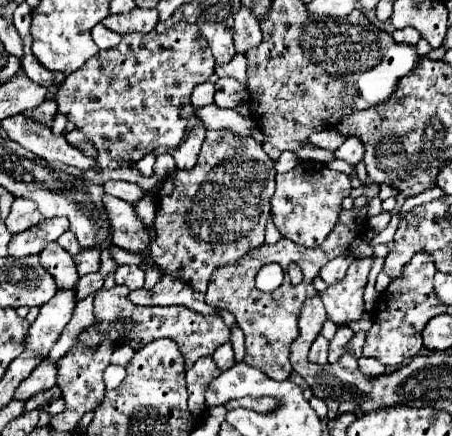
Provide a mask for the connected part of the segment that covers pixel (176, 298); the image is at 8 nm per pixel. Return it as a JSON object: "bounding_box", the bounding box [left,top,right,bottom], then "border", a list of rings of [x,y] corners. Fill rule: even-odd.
{"bounding_box":[128,274,216,314],"border":[[[162,274],[152,290],[136,290],[128,296],[136,306],[186,306],[200,314],[216,314],[216,308],[204,302],[200,292],[192,292],[186,282],[172,274]]]}

